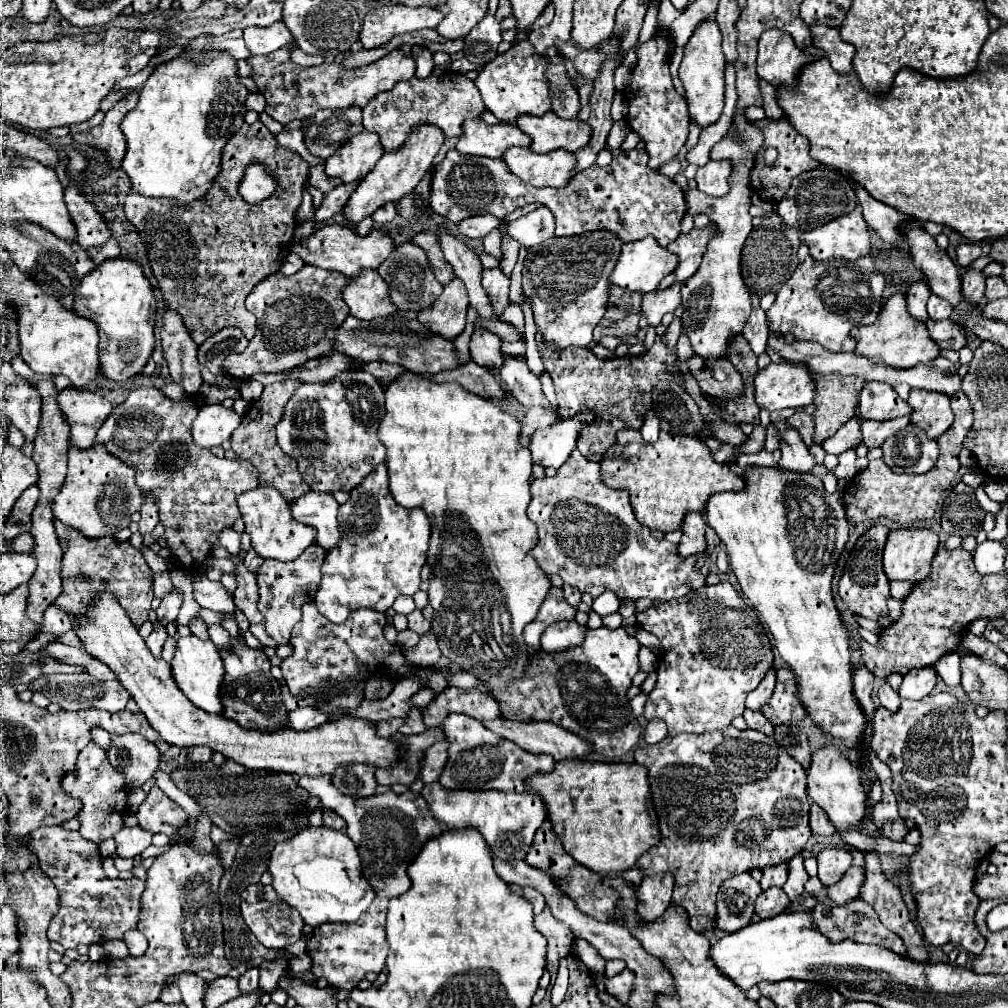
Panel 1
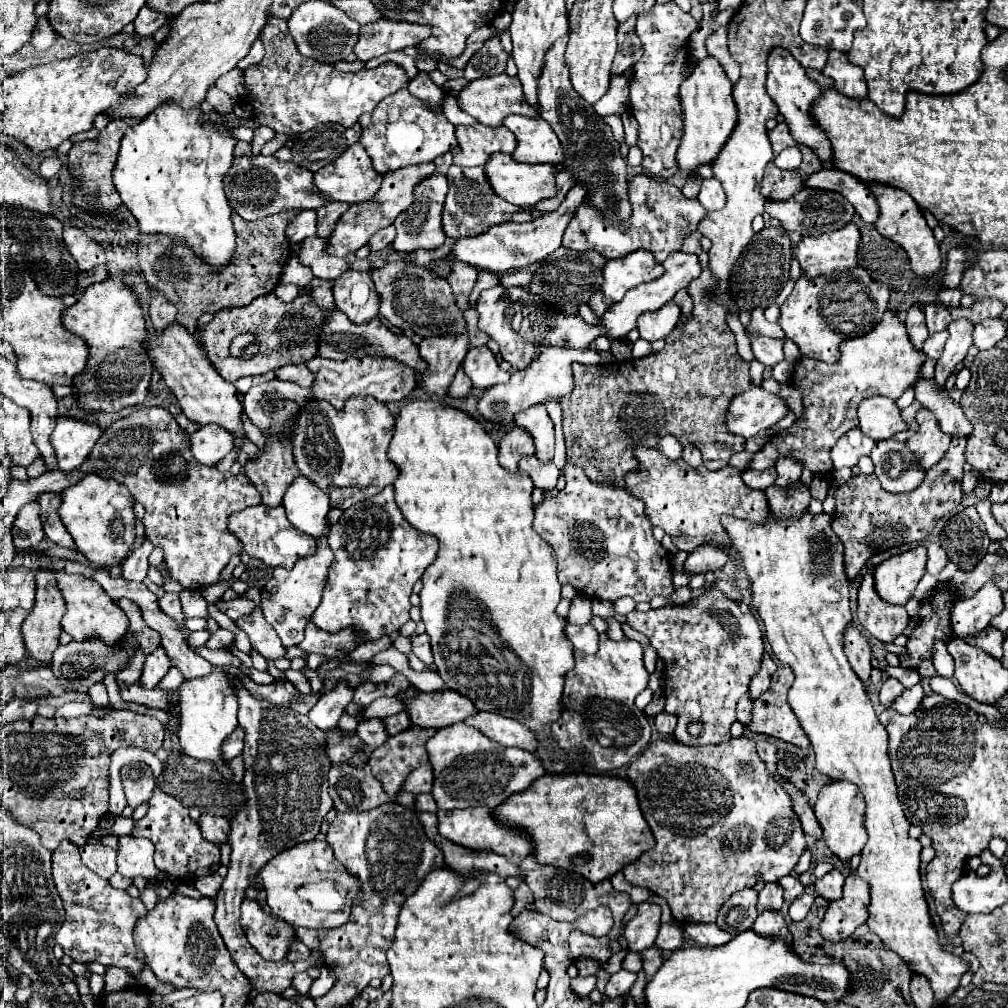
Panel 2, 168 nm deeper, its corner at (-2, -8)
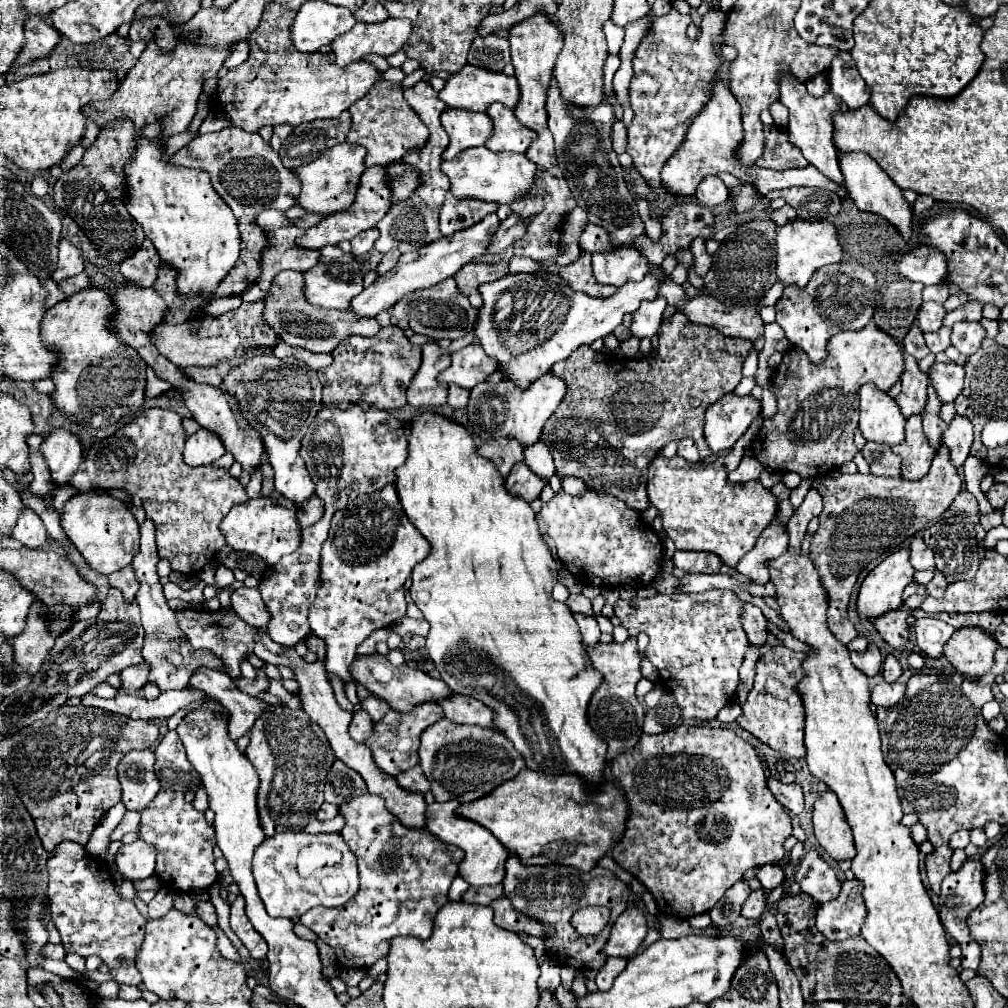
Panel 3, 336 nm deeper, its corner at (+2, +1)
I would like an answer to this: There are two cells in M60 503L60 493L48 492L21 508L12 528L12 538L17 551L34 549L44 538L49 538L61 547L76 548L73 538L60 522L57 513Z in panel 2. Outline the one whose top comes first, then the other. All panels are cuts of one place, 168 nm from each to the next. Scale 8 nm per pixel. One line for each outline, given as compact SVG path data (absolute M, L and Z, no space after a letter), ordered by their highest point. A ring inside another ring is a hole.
M48 492L46 494L41 494L36 501L40 506L40 518L45 538L49 538L55 545L75 549L75 542L71 535L68 534L65 525L60 522L59 514L57 513L61 503L61 494Z
M37 501L29 502L21 508L12 528L12 538L19 552L34 549L45 538Z

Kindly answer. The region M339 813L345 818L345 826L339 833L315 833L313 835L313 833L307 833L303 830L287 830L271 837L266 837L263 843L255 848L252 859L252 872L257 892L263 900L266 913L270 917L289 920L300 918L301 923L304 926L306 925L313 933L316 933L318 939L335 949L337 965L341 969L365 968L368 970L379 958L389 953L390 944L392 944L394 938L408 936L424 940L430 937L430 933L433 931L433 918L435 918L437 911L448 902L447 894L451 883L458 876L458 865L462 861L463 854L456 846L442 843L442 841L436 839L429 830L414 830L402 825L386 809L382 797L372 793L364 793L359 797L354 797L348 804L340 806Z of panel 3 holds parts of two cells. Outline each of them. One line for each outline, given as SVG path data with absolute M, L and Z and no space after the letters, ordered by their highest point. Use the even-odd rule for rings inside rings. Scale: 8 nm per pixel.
M364 793L354 797L348 804L340 806L339 813L345 818L345 826L339 834L349 845L356 857L359 889L356 897L338 909L316 906L305 912L301 923L317 934L318 939L335 949L337 965L341 969L365 968L371 966L390 951L392 940L400 936L408 936L424 940L433 931L433 918L445 903L451 883L458 876L458 865L462 861L462 851L451 844L442 843L429 830L414 830L402 825L389 812L382 797L372 793Z
M301 831L279 832L266 839L255 848L252 859L252 872L259 897L263 900L266 913L270 917L297 919L305 912L323 906L328 909L338 909L348 904L356 897L360 877L356 857L343 836L336 833L307 833Z

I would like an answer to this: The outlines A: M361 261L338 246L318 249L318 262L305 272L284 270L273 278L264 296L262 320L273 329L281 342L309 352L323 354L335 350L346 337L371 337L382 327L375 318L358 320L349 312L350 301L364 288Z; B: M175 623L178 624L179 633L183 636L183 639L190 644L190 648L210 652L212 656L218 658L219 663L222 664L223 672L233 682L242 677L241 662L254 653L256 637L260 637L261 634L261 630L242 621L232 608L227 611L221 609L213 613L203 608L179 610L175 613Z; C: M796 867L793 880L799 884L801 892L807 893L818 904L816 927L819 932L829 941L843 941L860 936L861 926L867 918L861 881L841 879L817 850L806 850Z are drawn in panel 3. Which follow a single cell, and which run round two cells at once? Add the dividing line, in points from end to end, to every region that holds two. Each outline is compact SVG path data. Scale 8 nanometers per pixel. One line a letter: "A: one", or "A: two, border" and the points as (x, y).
A: two, border (302, 272), (301, 291), (306, 300), (316, 306), (347, 311)
B: one
C: two, border (843, 879), (839, 893), (832, 900), (818, 904)

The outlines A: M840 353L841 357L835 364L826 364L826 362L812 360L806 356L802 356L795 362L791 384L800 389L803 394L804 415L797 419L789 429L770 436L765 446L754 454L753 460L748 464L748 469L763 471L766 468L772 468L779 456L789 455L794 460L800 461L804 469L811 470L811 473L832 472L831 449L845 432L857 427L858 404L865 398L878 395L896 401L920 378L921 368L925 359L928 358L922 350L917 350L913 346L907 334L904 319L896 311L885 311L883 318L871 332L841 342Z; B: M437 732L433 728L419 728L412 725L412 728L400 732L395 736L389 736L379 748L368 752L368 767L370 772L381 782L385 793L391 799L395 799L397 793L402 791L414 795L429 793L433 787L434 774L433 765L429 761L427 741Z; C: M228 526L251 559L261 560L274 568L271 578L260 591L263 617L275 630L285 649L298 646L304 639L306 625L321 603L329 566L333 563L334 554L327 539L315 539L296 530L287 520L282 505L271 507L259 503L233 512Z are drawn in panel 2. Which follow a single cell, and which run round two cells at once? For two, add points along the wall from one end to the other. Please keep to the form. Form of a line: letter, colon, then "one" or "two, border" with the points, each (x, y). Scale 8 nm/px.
A: one
B: two, border (428, 761), (419, 765), (404, 780), (404, 790)
C: two, border (316, 539), (316, 550), (313, 553), (304, 555), (290, 568), (279, 566), (274, 568)

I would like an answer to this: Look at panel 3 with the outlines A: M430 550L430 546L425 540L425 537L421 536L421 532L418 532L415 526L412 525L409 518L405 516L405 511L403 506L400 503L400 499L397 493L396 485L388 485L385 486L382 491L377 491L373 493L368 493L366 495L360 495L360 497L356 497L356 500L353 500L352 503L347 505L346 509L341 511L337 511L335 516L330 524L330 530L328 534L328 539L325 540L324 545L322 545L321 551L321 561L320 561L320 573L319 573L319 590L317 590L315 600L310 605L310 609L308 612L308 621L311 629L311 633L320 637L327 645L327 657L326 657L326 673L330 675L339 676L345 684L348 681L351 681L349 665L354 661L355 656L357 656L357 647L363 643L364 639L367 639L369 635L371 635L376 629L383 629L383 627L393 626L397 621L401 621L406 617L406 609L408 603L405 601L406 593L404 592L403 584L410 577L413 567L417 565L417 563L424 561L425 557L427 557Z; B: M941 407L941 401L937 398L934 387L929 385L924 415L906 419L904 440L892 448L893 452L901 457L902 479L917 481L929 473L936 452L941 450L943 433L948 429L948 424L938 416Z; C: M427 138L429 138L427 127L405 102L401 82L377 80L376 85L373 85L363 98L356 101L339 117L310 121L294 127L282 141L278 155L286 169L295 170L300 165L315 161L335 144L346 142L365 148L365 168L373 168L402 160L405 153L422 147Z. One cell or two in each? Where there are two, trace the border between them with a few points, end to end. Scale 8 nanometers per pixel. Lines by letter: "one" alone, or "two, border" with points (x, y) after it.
A: one
B: two, border (922, 416), (922, 431), (935, 452)
C: two, border (348, 111), (351, 122), (344, 138), (345, 141)

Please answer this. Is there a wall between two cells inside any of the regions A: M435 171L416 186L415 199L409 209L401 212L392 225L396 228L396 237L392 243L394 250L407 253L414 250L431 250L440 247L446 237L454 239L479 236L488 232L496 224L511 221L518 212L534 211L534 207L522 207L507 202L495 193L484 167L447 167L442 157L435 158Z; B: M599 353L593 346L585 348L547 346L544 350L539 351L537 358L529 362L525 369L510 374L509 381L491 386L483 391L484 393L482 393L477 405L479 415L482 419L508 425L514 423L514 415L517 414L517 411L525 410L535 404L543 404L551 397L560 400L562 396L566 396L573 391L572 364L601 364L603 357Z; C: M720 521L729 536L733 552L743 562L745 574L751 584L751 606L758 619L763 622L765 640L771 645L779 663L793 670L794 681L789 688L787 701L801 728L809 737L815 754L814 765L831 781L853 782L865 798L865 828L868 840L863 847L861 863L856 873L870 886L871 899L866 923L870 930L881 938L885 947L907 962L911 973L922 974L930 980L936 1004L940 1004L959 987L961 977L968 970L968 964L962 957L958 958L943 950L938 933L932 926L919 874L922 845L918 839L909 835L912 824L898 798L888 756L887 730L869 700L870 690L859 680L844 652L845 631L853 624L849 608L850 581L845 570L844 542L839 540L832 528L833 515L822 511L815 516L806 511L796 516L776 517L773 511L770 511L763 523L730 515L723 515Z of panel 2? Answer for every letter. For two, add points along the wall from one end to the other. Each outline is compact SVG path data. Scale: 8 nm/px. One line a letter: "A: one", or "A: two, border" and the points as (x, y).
A: two, border (447, 167), (444, 171), (447, 178), (447, 191), (441, 211), (441, 227), (446, 236)
B: one
C: one

